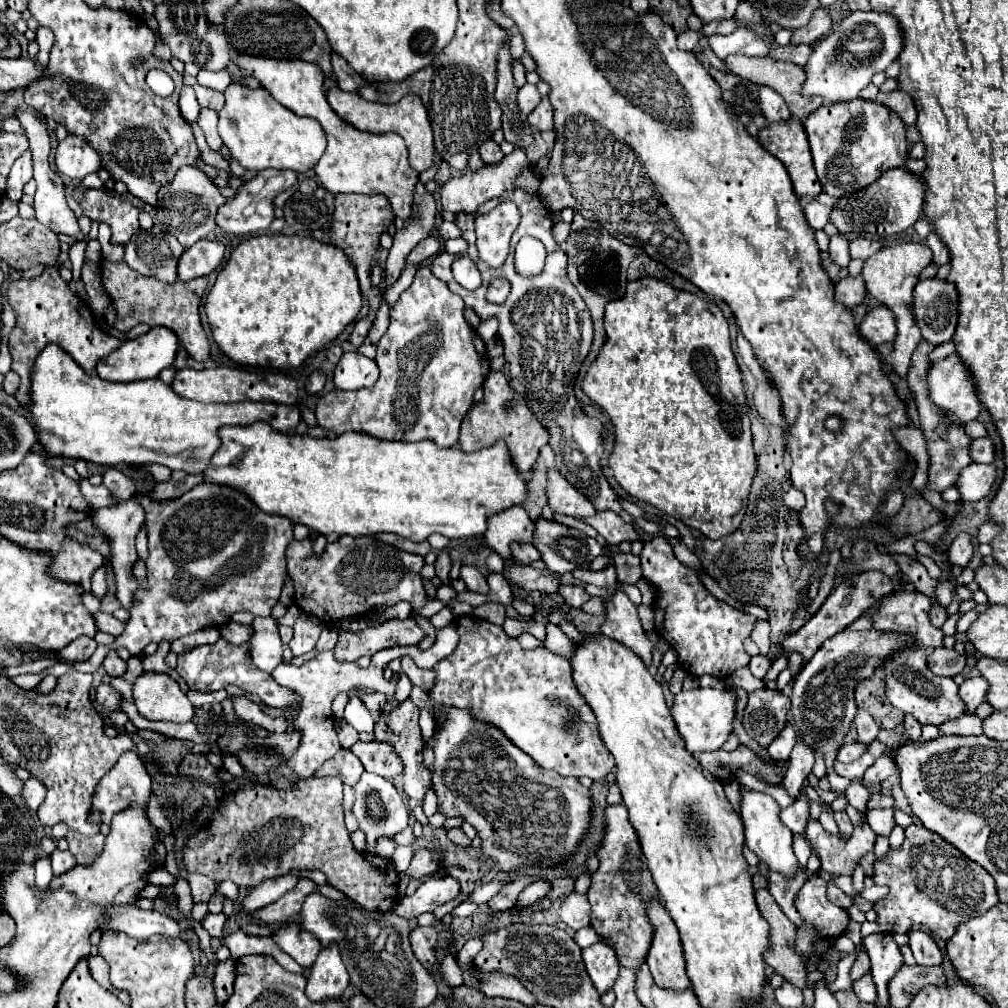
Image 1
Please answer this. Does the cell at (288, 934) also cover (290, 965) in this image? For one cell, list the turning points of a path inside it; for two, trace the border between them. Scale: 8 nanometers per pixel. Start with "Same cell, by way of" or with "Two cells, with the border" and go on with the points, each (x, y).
Two cells, with the border (272, 936), (273, 941), (277, 943), (277, 945), (285, 953), (287, 953), (287, 955), (290, 955), (299, 965), (301, 965), (302, 968), (310, 969)

